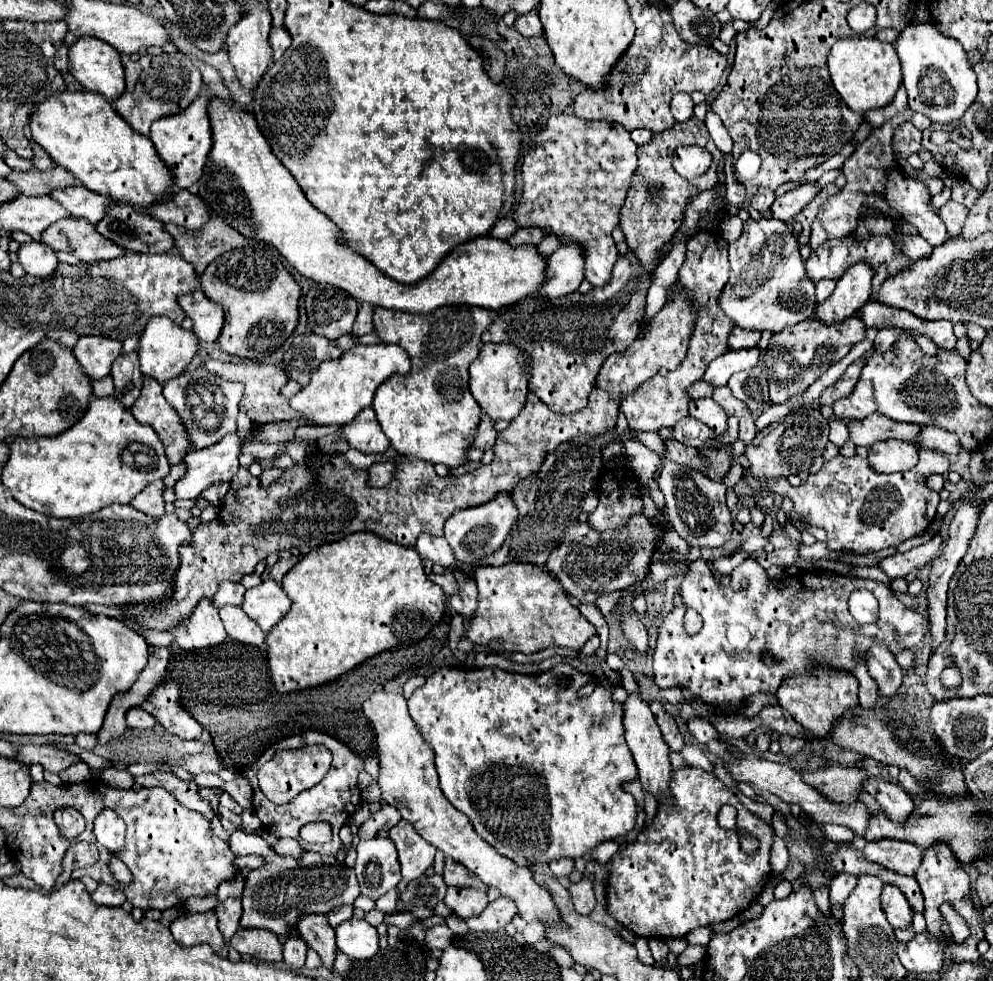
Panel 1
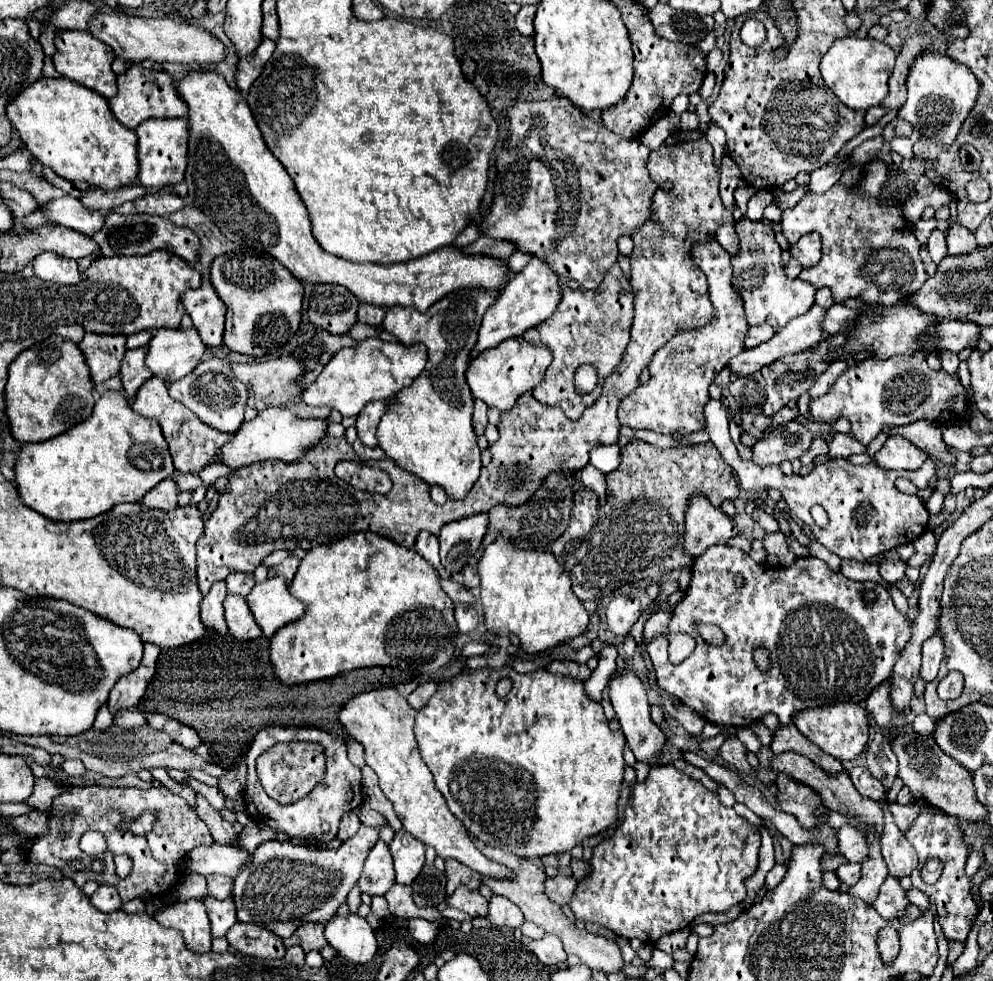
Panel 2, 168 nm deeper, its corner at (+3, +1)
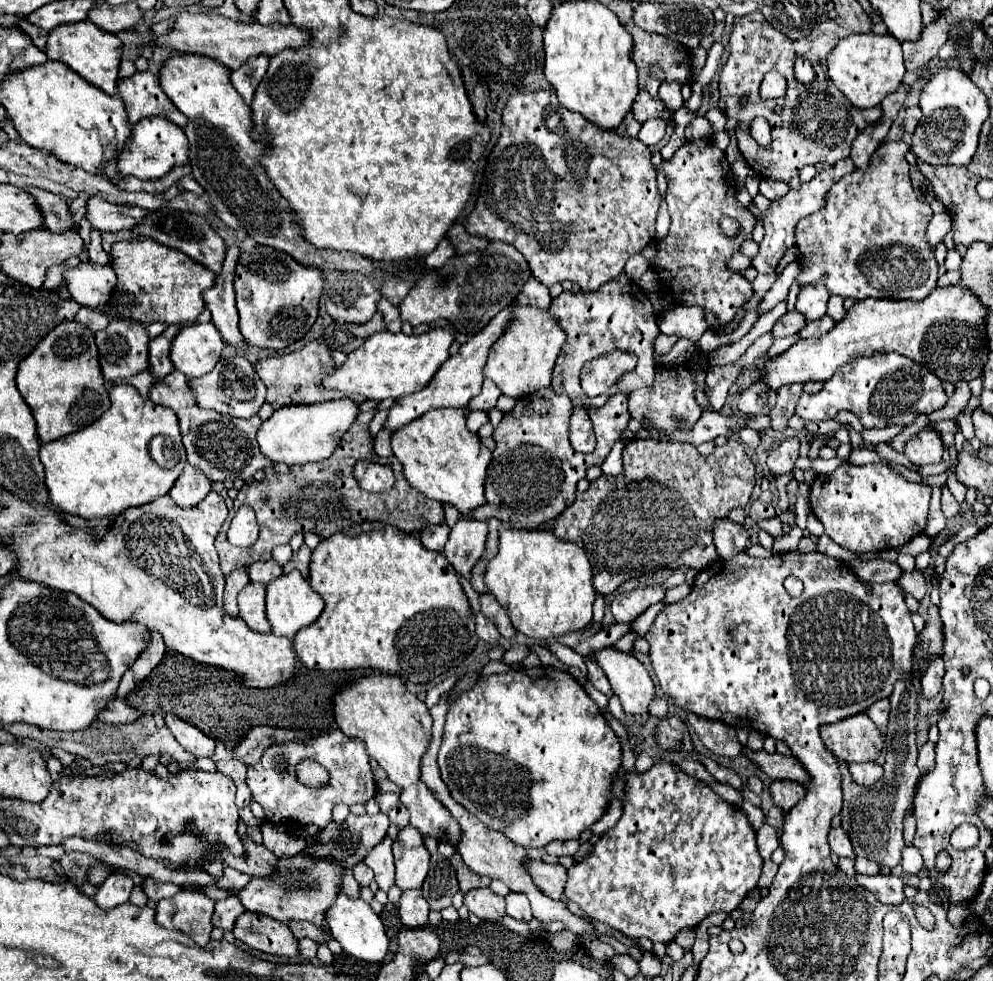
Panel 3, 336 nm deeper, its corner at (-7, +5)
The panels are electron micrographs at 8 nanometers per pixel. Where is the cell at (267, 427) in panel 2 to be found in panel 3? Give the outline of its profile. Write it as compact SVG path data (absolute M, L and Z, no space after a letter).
M349 398L327 400L321 404L291 404L273 412L257 432L259 450L273 462L283 462L287 466L325 460L337 448L343 432L353 424L359 408Z

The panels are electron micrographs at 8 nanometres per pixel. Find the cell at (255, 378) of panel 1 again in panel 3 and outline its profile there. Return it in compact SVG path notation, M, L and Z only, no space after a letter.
M311 342L299 350L281 356L270 356L257 362L257 376L267 386L267 404L273 408L289 406L289 404L315 404L333 398L327 390L323 390L321 380L335 372L329 348L319 342Z

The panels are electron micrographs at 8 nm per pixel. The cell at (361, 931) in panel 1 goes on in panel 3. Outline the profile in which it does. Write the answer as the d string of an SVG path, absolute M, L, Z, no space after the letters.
M343 892L339 894L337 902L327 910L327 926L333 934L333 938L343 946L343 950L347 954L351 954L357 960L365 960L365 962L381 962L387 954L389 948L389 940L385 934L385 926L379 920L379 916L371 910L371 906L367 902L359 900L349 900Z

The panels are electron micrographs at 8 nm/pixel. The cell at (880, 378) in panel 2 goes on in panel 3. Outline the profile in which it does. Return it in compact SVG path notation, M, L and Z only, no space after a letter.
M889 352L855 360L855 364L839 368L839 372L835 372L835 376L827 380L823 390L817 394L803 392L797 402L797 414L803 420L831 420L839 410L849 410L857 414L865 428L887 428L907 426L919 414L931 414L945 404L947 394L933 372L907 356Z

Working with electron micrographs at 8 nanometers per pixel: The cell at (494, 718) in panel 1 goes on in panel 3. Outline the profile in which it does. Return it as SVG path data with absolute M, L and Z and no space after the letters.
M539 666L539 668L517 668L509 670L505 674L491 674L483 676L475 688L461 694L447 712L443 742L439 748L439 770L441 778L447 784L451 796L465 806L473 816L477 816L485 826L503 832L509 840L523 848L545 848L553 840L577 840L583 830L589 830L609 808L609 802L613 798L613 778L619 774L621 768L621 744L615 732L611 730L609 722L601 714L599 706L587 696L583 686L565 670L551 668L551 666Z

